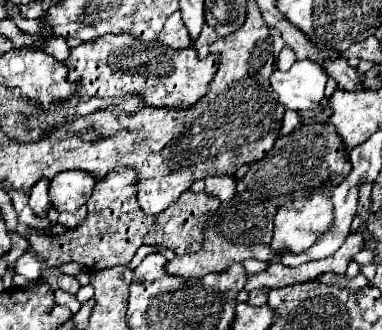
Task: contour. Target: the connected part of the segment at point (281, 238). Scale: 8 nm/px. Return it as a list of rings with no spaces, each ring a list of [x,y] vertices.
[[[313,193],[313,197],[303,197],[303,199],[285,203],[285,207],[279,207],[275,213],[275,229],[273,229],[271,249],[279,257],[285,253],[299,255],[303,251],[307,251],[323,231],[327,231],[331,221],[333,221],[333,205],[331,205],[331,199],[323,193]]]

